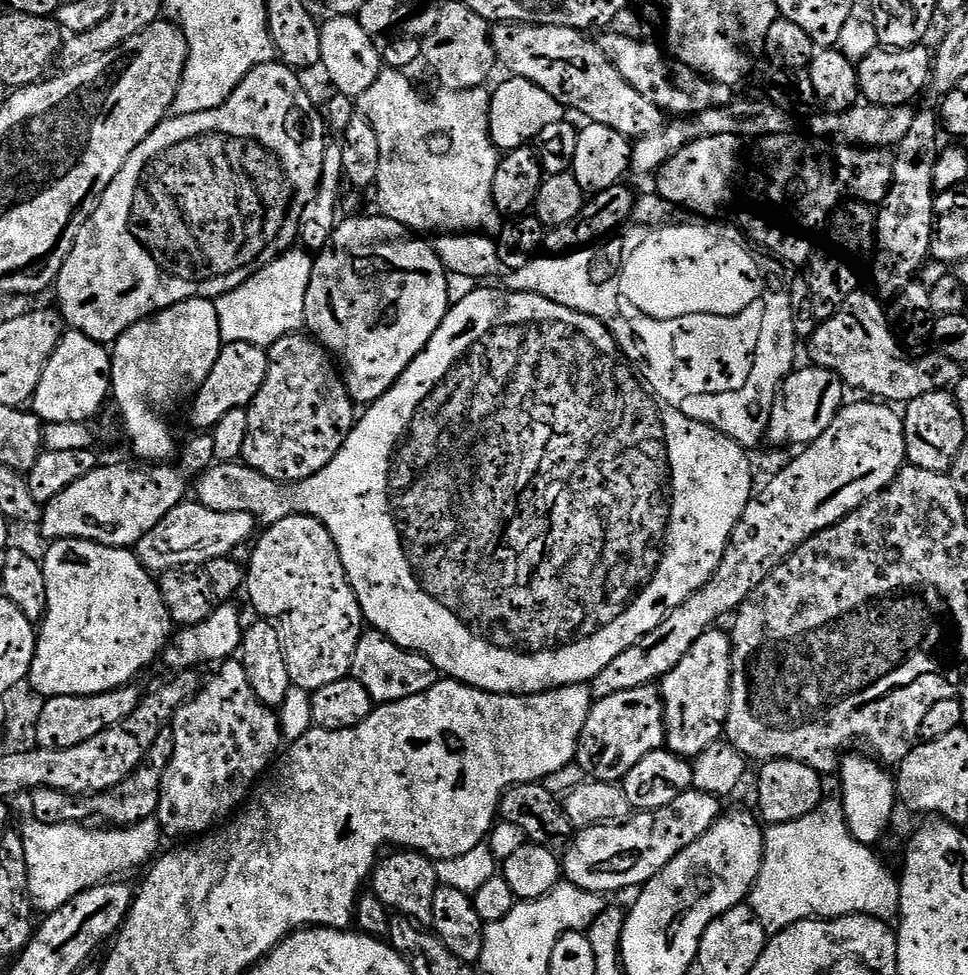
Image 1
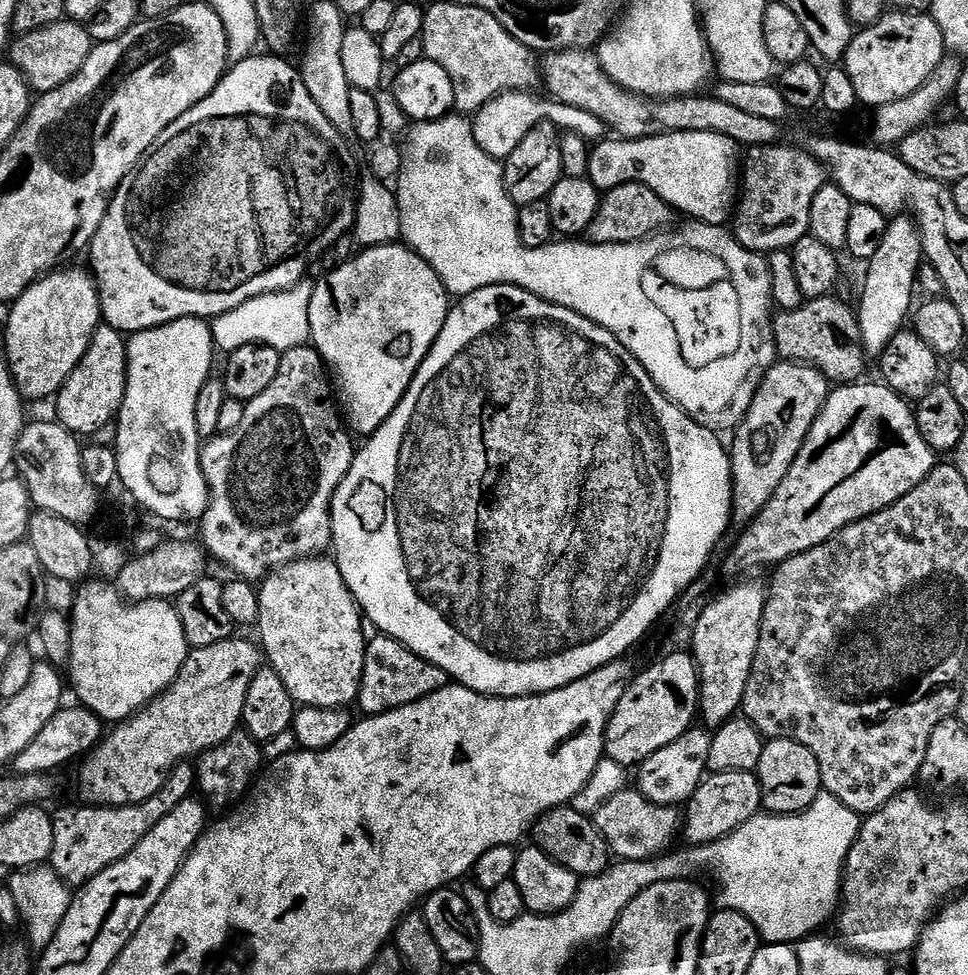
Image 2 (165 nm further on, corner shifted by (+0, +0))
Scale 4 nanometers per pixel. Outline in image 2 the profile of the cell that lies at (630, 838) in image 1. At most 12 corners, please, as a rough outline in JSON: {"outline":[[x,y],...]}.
{"outline":[[753,772],[705,775],[682,812],[689,845],[715,844],[761,811]]}

